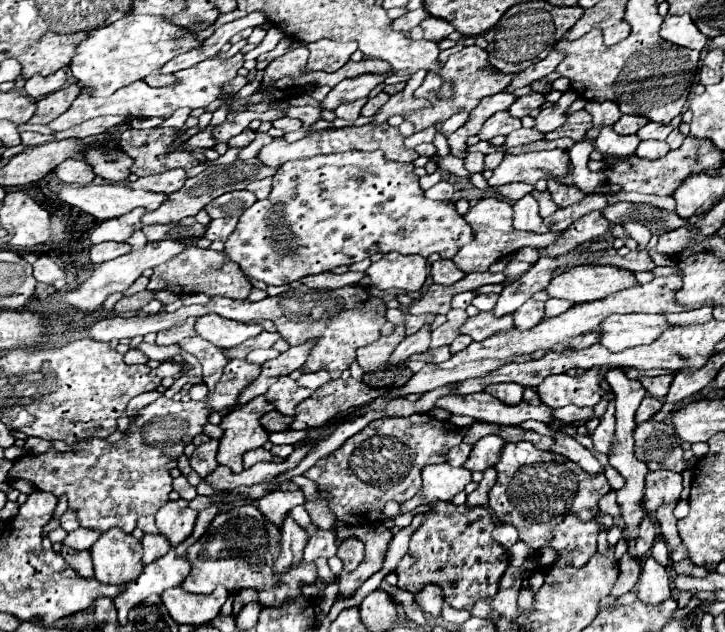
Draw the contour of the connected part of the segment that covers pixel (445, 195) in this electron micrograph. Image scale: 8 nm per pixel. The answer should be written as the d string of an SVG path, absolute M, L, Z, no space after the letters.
M443 180L443 182L435 184L433 188L429 188L425 192L425 196L431 198L431 200L451 200L451 198L455 198L455 188L449 182Z

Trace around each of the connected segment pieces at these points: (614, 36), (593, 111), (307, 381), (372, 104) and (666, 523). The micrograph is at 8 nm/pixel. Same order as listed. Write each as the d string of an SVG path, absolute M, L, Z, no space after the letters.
M623 20L621 24L613 26L613 28L605 28L605 30L603 30L605 44L615 44L615 42L627 38L627 36L629 36L629 30L631 30L631 26L629 26L625 20Z
M611 101L605 102L587 102L585 110L592 116L592 128L585 134L587 140L595 140L599 130L605 126L613 126L621 117L618 104Z
M307 372L307 374L303 374L297 382L303 384L303 386L307 386L307 388L311 388L311 390L317 390L317 388L321 388L321 384L325 384L327 380L331 380L331 376L329 376L327 372Z
M379 92L375 98L369 98L369 102L363 106L361 114L363 114L363 116L373 116L387 100L389 100L389 96L387 96L385 92Z
M672 502L671 504L663 504L655 513L655 518L659 522L659 528L661 529L661 538L667 542L667 540L673 540L673 542L667 542L669 546L679 546L681 540L679 540L679 534L677 534L677 518L674 516L673 511L678 502Z

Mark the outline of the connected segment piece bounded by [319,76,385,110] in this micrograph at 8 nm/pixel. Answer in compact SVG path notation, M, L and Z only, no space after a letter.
M359 76L357 80L343 80L325 96L325 100L319 102L319 110L335 110L343 102L353 102L357 98L363 98L383 80L385 78L381 76L363 76L363 78Z

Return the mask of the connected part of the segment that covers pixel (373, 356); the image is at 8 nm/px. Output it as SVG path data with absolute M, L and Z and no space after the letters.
M397 324L391 334L381 336L379 340L363 346L357 350L357 362L365 374L379 372L387 368L387 360L395 346L405 338L405 324Z

